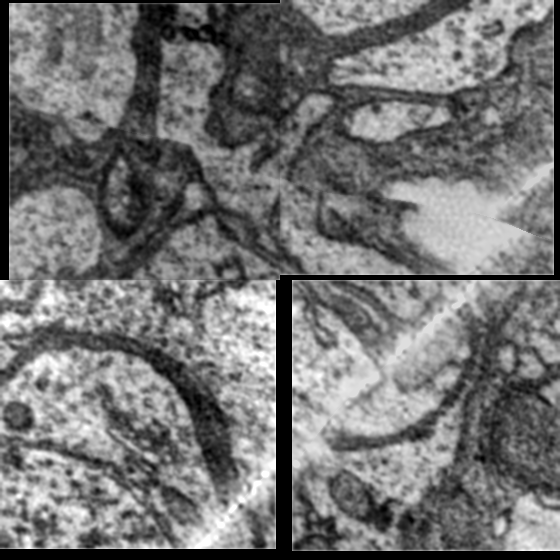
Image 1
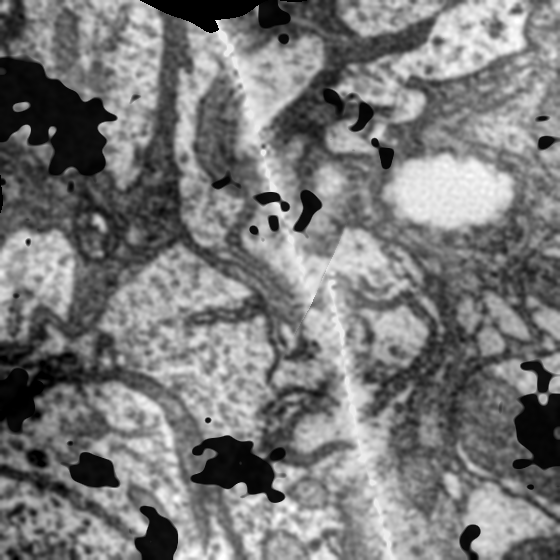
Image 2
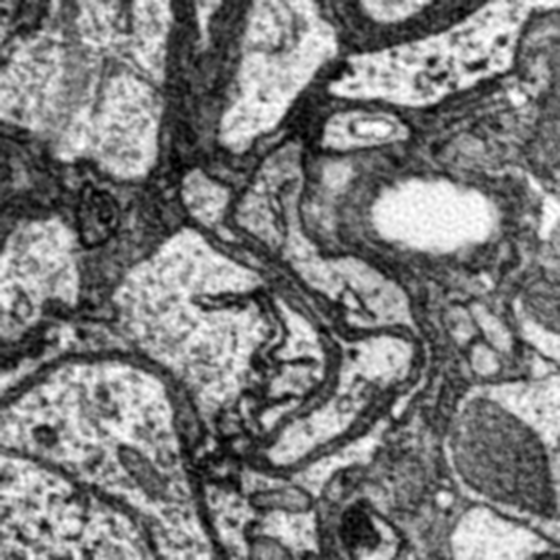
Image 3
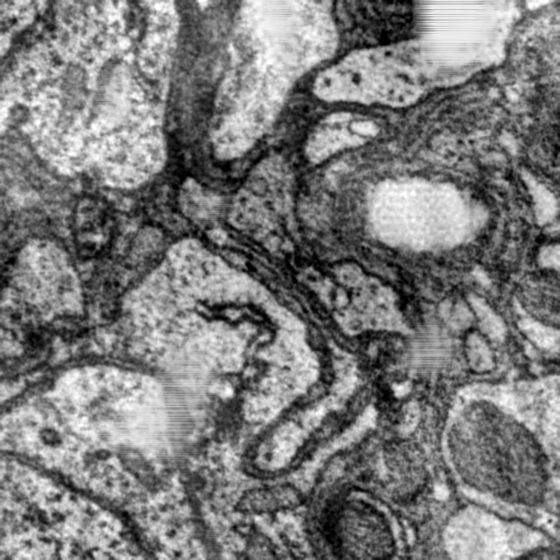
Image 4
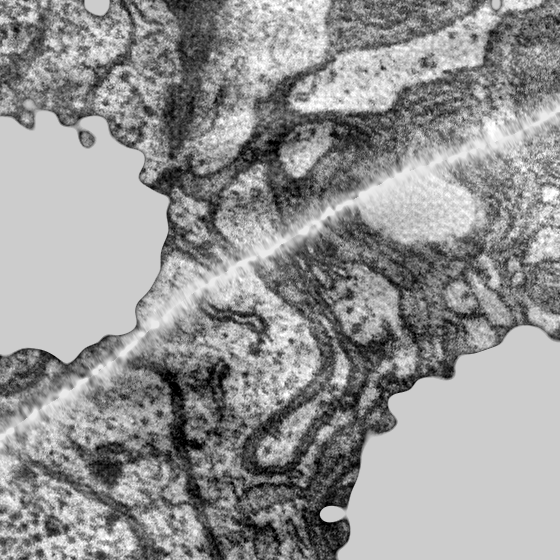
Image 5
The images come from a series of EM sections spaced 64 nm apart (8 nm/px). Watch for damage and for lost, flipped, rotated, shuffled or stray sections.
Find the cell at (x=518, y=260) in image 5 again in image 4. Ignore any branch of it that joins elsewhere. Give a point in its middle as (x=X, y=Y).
(x=559, y=254)

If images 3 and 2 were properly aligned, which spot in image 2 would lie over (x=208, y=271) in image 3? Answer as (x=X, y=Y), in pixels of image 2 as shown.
(x=204, y=295)

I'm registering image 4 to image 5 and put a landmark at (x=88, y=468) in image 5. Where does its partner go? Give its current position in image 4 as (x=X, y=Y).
(x=79, y=473)

